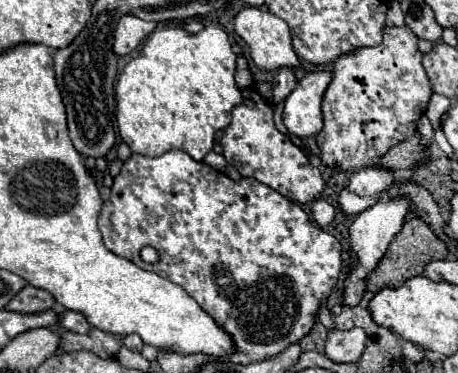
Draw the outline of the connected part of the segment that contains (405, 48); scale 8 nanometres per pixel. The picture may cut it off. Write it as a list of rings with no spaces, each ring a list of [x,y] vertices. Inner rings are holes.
[[[386,27],[384,41],[378,47],[362,47],[342,55],[332,69],[332,81],[322,99],[324,129],[316,135],[320,159],[324,165],[338,171],[358,171],[378,165],[380,159],[400,141],[416,133],[416,123],[424,115],[432,95],[432,83],[422,67],[422,53],[418,51],[418,37],[404,27]]]

